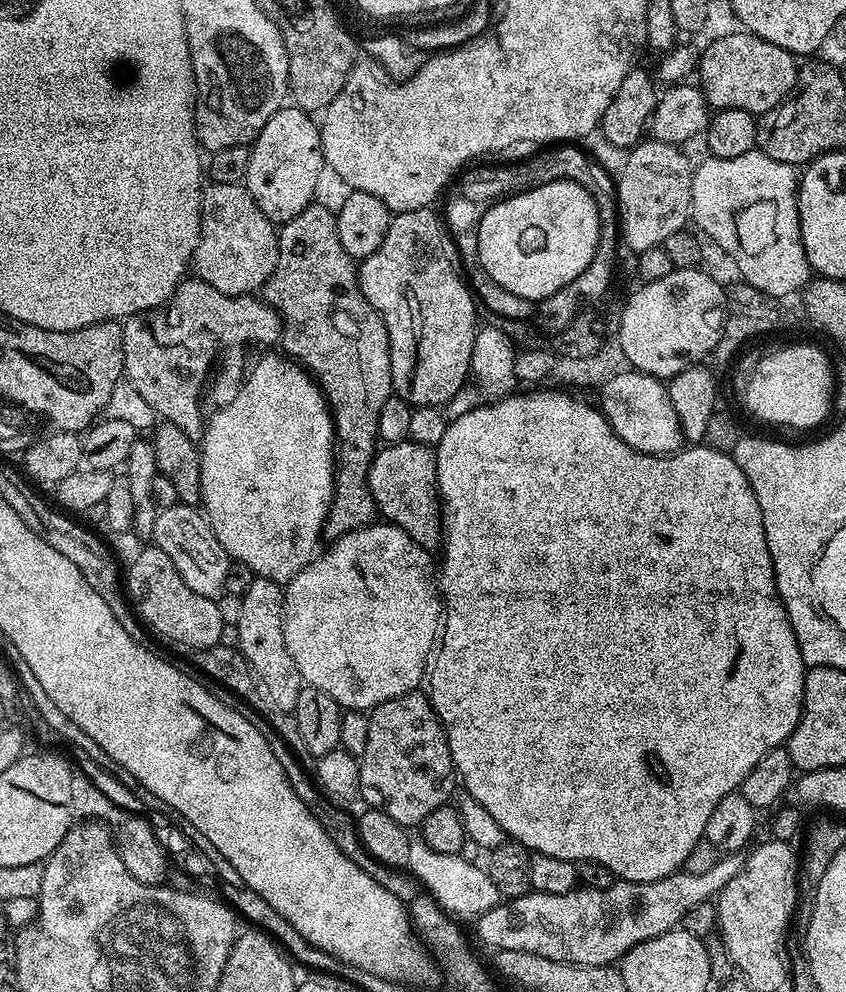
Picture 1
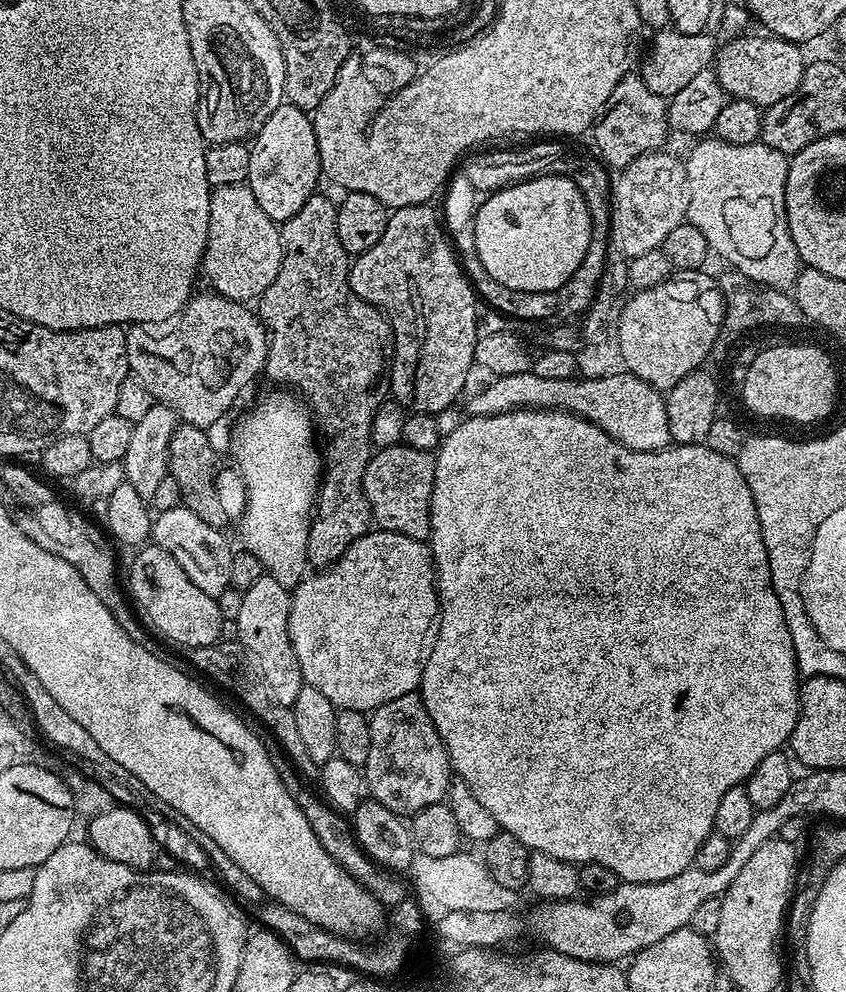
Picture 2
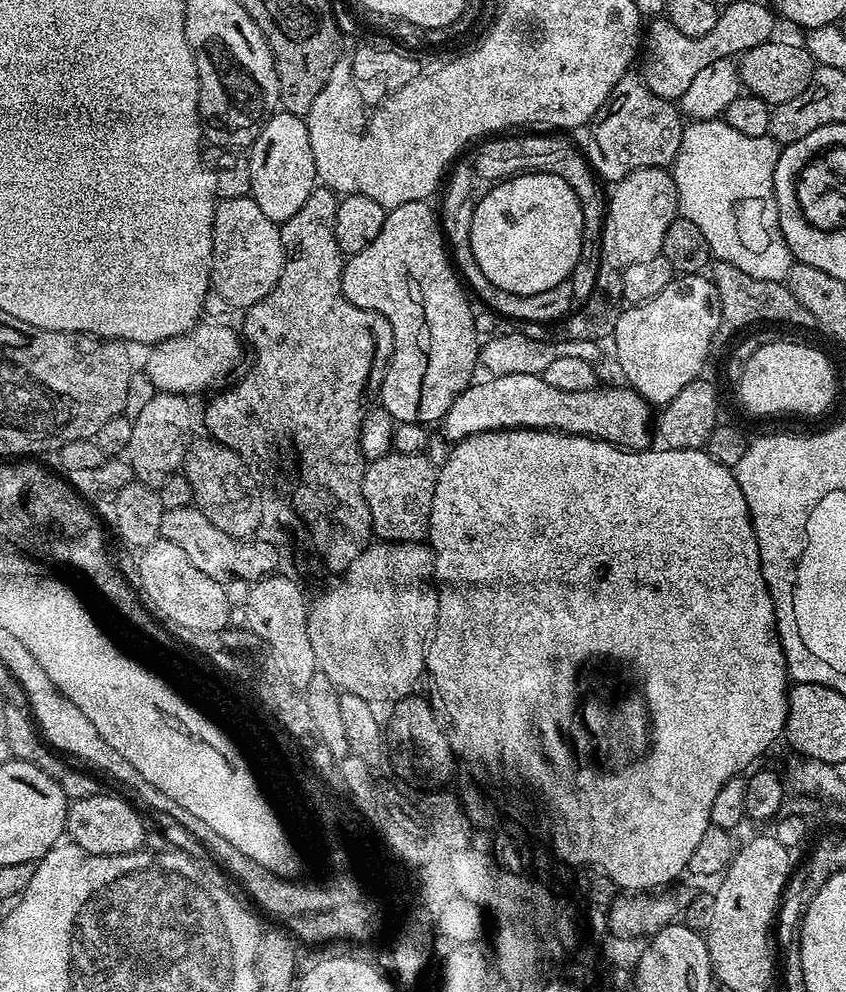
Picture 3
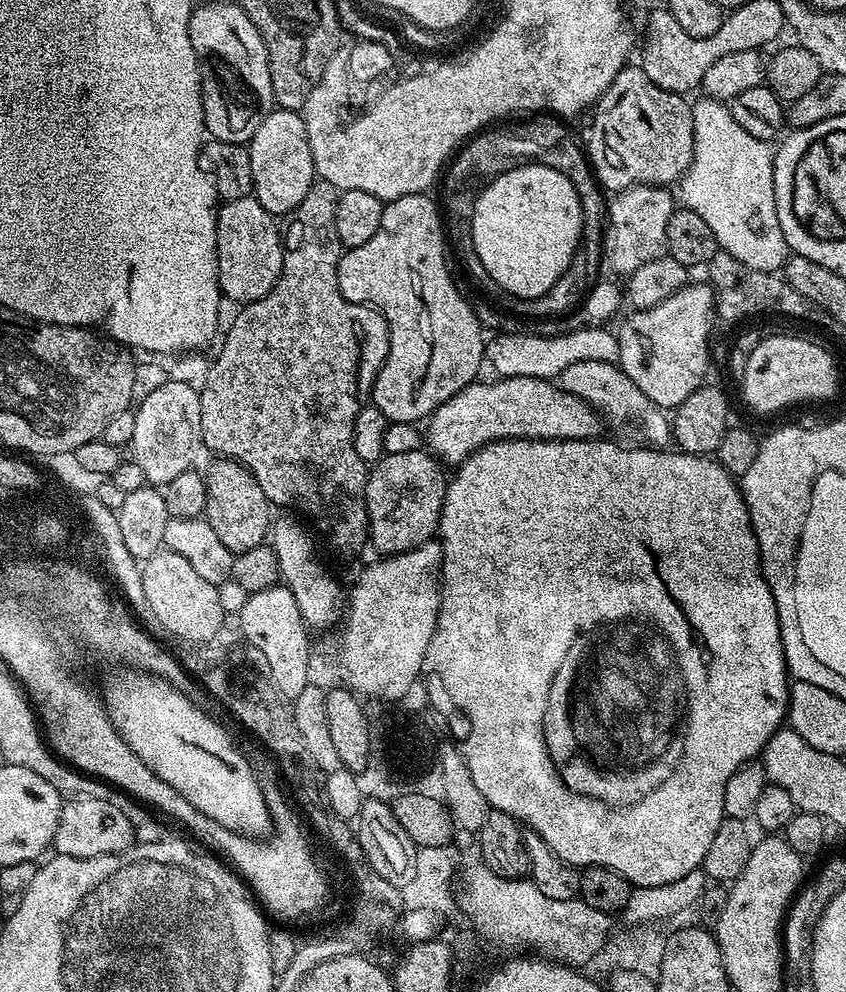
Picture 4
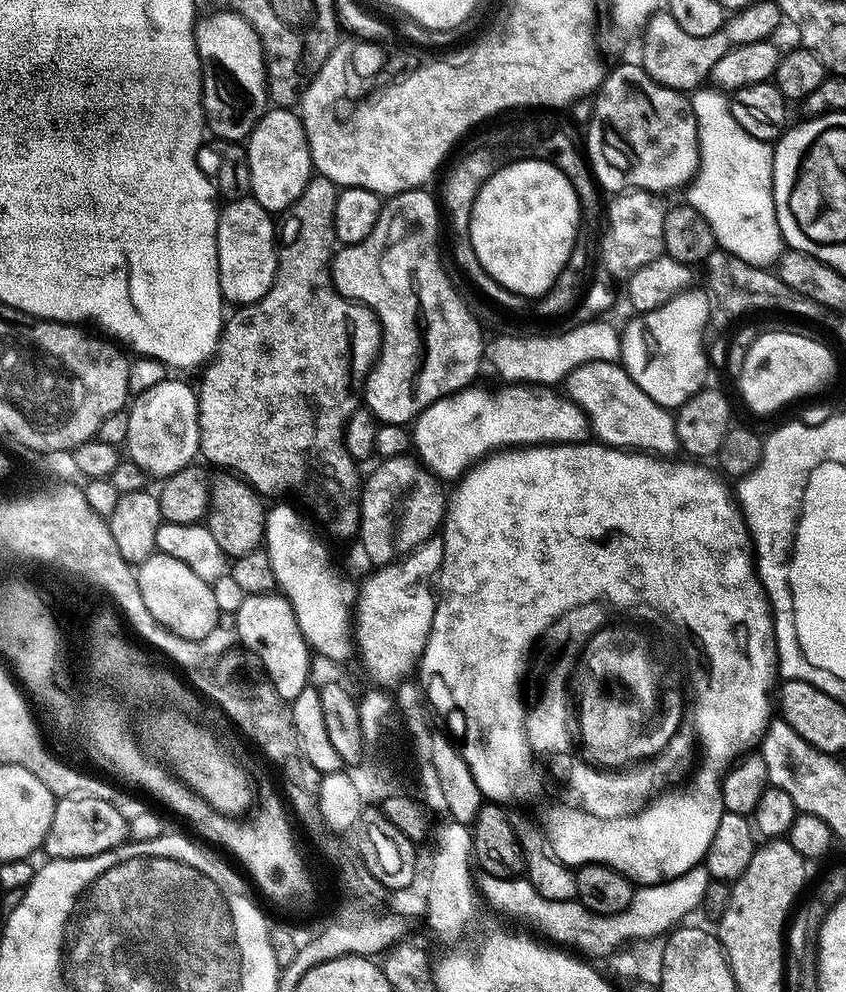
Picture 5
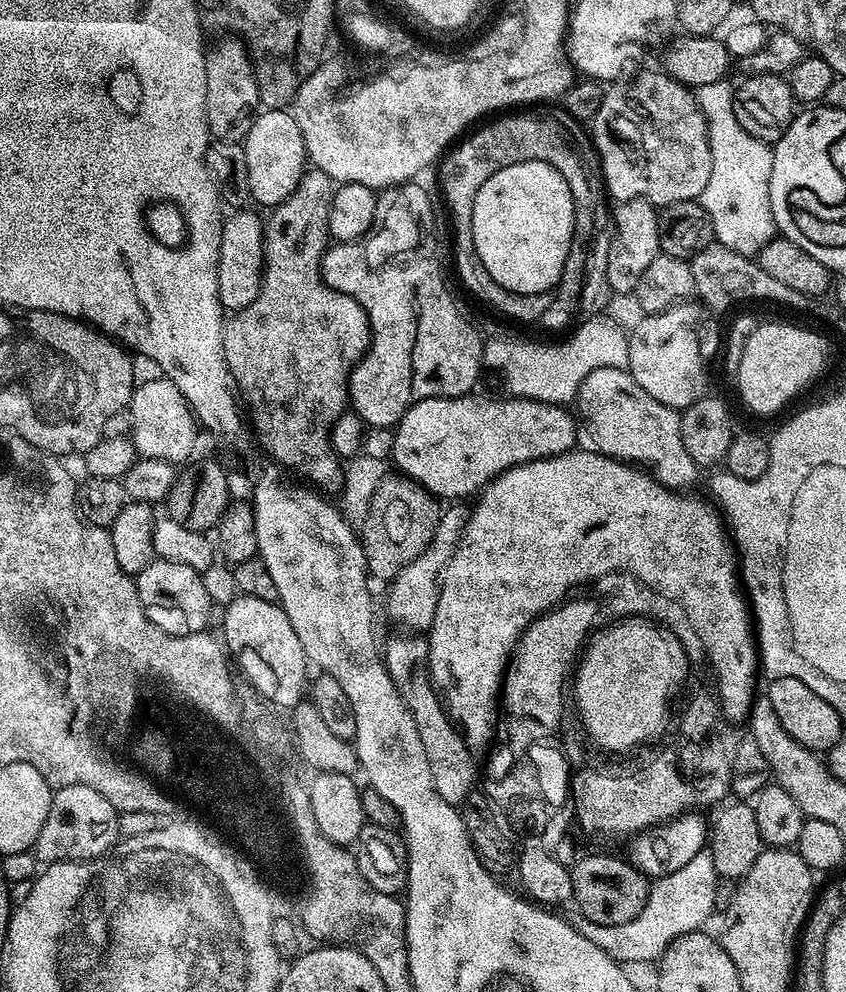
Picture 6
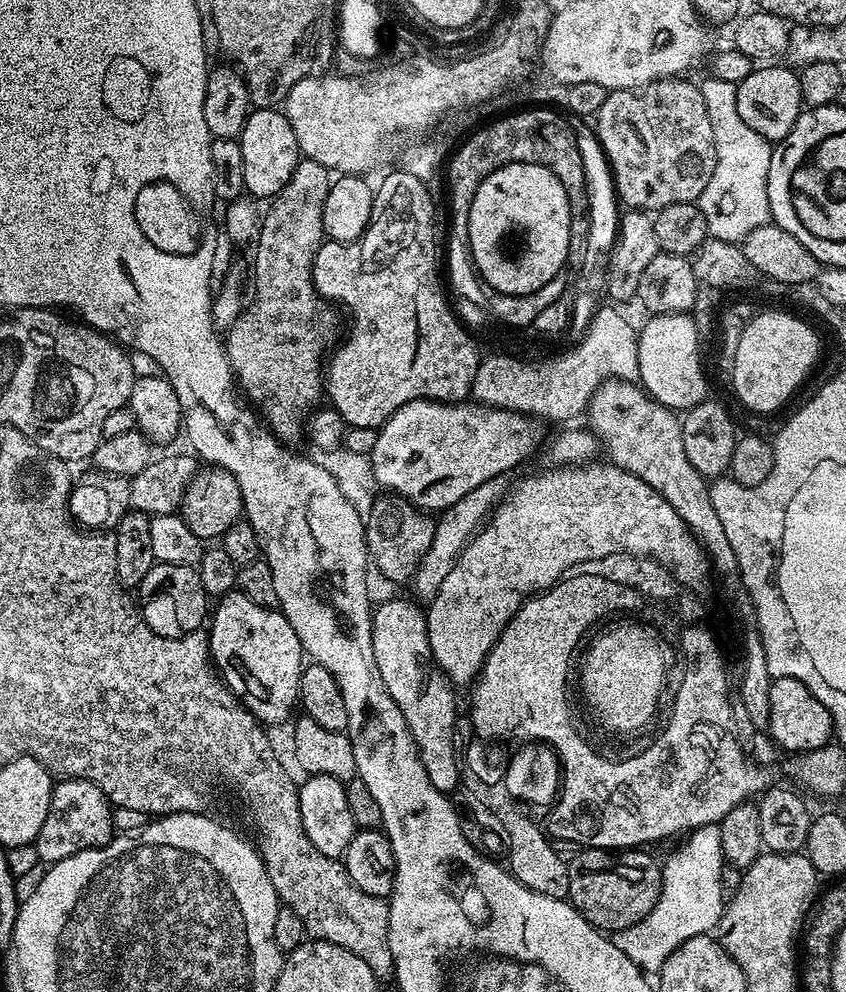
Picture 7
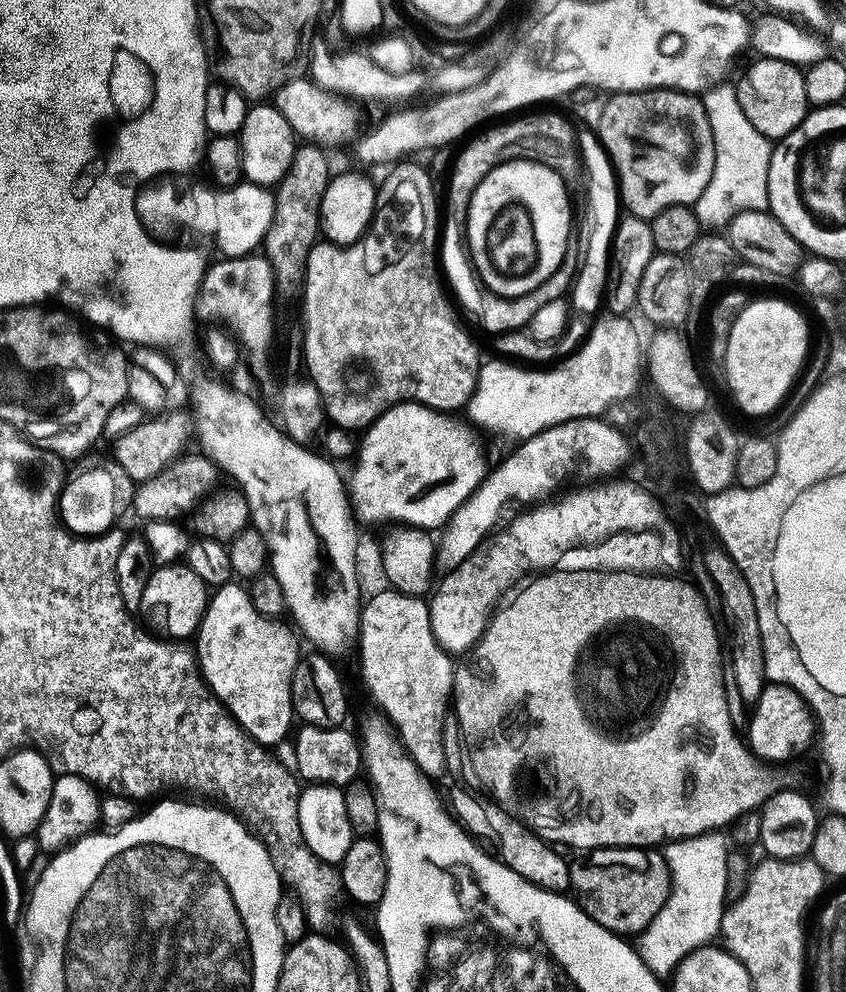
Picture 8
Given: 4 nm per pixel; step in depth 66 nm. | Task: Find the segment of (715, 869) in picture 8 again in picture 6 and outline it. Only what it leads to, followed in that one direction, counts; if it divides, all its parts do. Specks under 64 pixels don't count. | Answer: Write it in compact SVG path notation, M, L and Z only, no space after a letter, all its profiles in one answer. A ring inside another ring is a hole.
M701 851L686 862L674 874L659 877L649 887L646 906L630 922L622 922L622 926L598 926L594 922L581 919L578 927L594 946L606 950L610 958L619 960L621 965L640 964L647 965L647 960L659 961L660 956L682 934L703 929L708 915L713 915L717 892L718 877L714 870L714 862L707 851Z

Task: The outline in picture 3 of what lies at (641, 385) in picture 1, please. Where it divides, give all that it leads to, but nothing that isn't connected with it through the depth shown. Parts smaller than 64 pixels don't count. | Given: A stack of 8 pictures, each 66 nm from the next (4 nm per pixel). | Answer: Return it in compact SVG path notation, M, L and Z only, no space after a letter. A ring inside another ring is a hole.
M504 374L489 375L488 380L477 379L468 385L468 389L458 398L454 398L454 406L444 416L442 427L449 436L449 441L465 440L478 432L496 432L499 428L543 428L557 430L575 436L595 436L598 440L608 440L629 450L644 450L654 440L654 412L647 400L633 388L603 388L597 386L590 390L558 390L558 386L550 386L543 375Z

